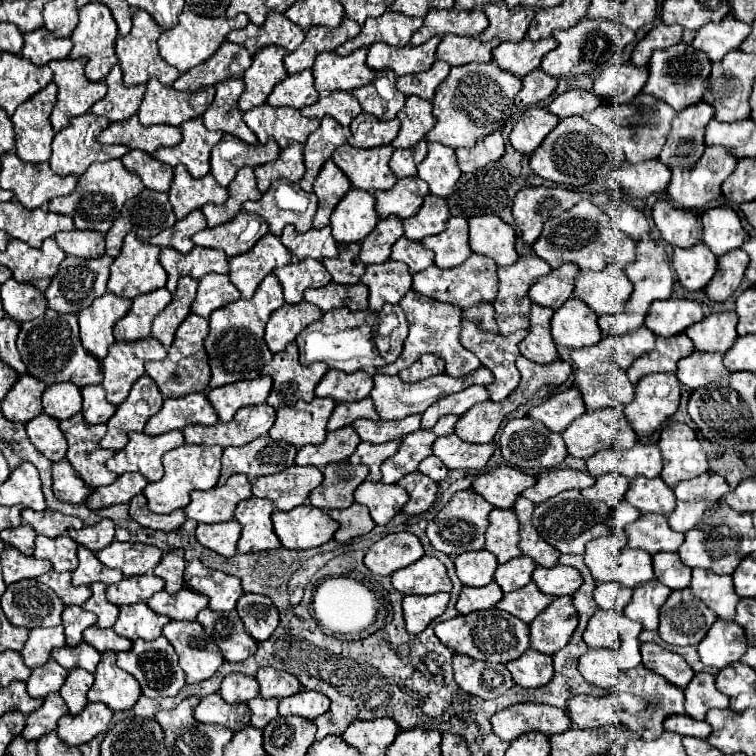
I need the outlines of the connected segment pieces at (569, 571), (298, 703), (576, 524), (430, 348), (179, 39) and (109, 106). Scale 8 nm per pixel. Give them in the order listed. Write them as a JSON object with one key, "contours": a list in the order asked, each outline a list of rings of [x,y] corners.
{"contours":[[[[557,564],[555,568],[539,568],[537,566],[533,572],[533,582],[537,584],[537,588],[541,592],[559,598],[559,596],[575,594],[575,590],[583,584],[583,578],[577,568]]],[[[303,690],[295,696],[289,696],[289,698],[283,698],[279,702],[279,714],[281,716],[291,716],[291,714],[297,714],[297,716],[303,716],[307,720],[315,720],[319,718],[321,714],[325,714],[329,710],[329,698],[321,692],[311,692],[311,690]]],[[[567,490],[549,498],[549,502],[537,504],[533,512],[533,524],[539,536],[551,546],[555,546],[561,554],[583,554],[587,542],[599,536],[607,536],[611,532],[611,528],[607,526],[607,516],[609,508],[605,506],[605,502],[591,504],[583,500],[579,490]]],[[[415,290],[407,292],[399,306],[403,308],[405,312],[405,318],[409,322],[409,336],[403,344],[403,352],[401,356],[385,366],[385,368],[379,368],[377,374],[397,374],[399,370],[411,366],[413,362],[417,362],[417,358],[421,358],[423,354],[435,354],[439,358],[445,360],[445,372],[449,376],[465,376],[473,370],[477,370],[481,366],[479,358],[473,358],[473,354],[469,350],[465,350],[465,346],[459,342],[459,328],[461,328],[461,310],[457,306],[451,306],[451,304],[441,304],[429,296],[423,296]]],[[[185,10],[181,16],[179,16],[179,24],[171,30],[163,30],[161,36],[159,36],[159,52],[163,56],[163,60],[167,60],[169,64],[173,64],[179,72],[187,72],[189,68],[205,62],[207,58],[211,58],[215,54],[215,50],[225,42],[227,34],[231,30],[237,30],[237,28],[245,28],[249,22],[249,18],[245,14],[239,14],[235,16],[233,20],[231,18],[205,18],[205,16],[197,16],[193,14],[191,10]]],[[[119,66],[111,68],[111,72],[105,78],[105,84],[109,88],[107,96],[99,100],[91,108],[91,112],[97,116],[105,116],[111,122],[129,120],[131,116],[135,116],[145,94],[145,86],[123,86],[123,72]]]]}

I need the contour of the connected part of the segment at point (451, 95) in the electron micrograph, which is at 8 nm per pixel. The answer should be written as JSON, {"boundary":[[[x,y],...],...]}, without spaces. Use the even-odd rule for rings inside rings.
{"boundary":[[[497,62],[465,64],[451,68],[449,78],[441,82],[437,94],[431,100],[437,124],[433,126],[433,130],[425,134],[425,140],[451,146],[453,150],[471,148],[477,140],[493,134],[495,130],[511,122],[515,112],[515,104],[511,102],[519,90],[521,90],[521,78],[501,70]]]}

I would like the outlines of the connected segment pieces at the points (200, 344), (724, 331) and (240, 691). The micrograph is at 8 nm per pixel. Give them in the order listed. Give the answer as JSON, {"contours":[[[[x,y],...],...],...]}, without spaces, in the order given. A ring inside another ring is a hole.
{"contours":[[[[191,312],[185,318],[185,322],[179,326],[175,334],[175,342],[167,350],[167,358],[161,362],[145,362],[145,372],[157,382],[165,398],[179,398],[179,396],[187,396],[193,392],[205,392],[209,388],[211,368],[209,368],[209,356],[205,352],[207,332],[209,332],[207,320]]],[[[721,312],[703,318],[685,330],[685,334],[693,340],[695,348],[701,352],[719,352],[725,354],[737,340],[737,314]]],[[[229,674],[221,682],[221,696],[225,702],[235,704],[235,702],[249,702],[251,698],[259,696],[259,684],[253,676],[245,674]]]]}

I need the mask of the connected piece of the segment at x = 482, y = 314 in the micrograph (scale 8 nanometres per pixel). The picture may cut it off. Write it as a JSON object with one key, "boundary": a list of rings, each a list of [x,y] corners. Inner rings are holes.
{"boundary":[[[485,302],[481,306],[473,306],[469,310],[463,310],[463,318],[465,320],[473,320],[479,324],[481,330],[487,330],[487,332],[497,332],[497,322],[495,322],[495,310],[493,310],[493,304]]]}

